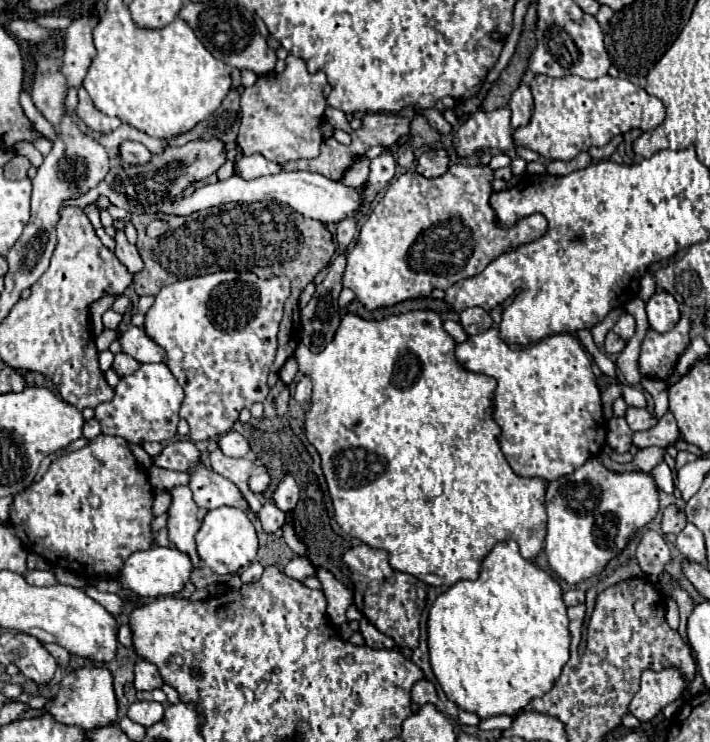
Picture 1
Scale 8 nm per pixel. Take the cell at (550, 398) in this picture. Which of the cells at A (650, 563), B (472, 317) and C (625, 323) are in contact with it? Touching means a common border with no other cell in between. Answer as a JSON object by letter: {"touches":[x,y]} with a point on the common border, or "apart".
{"A":"apart","B":{"touches":[481,332]},"C":"apart"}

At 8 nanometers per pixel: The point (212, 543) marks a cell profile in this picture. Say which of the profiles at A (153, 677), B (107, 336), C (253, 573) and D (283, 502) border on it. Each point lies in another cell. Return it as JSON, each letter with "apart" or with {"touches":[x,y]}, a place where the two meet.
{"A":"apart","B":"apart","C":{"touches":[247,566]},"D":"apart"}

